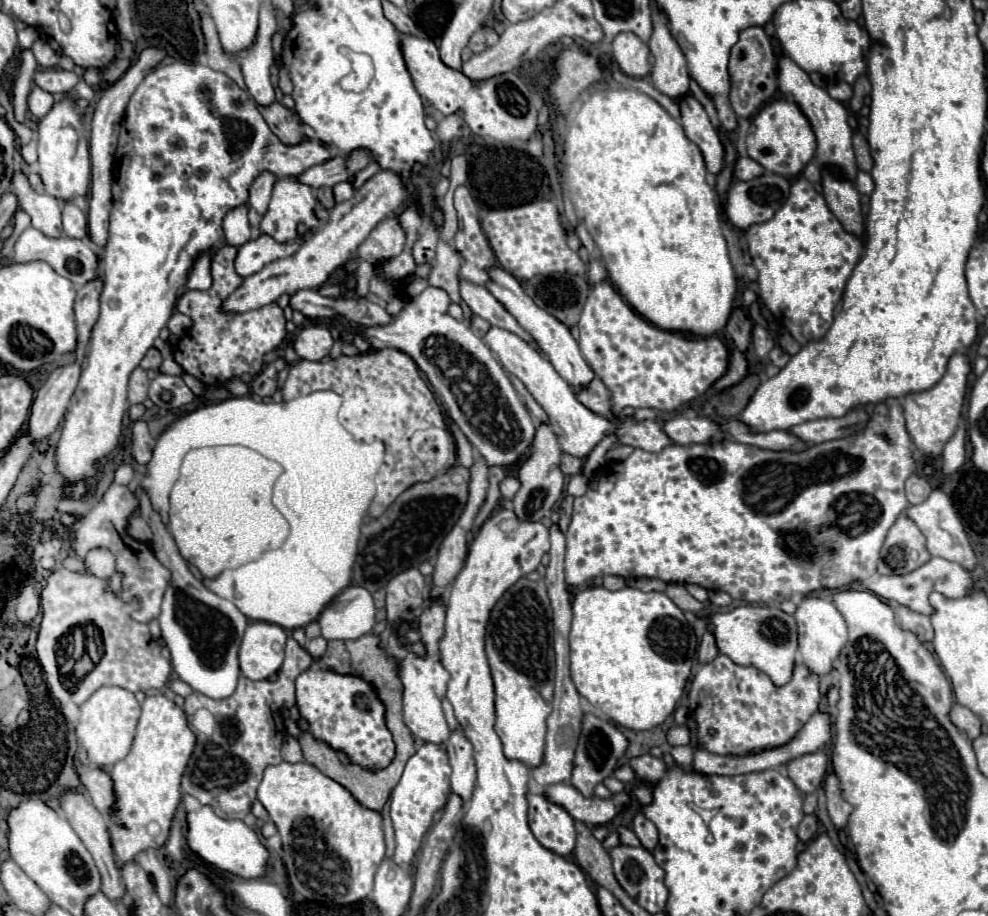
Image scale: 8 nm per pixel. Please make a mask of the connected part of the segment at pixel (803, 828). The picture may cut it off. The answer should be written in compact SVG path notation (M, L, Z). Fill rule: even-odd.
M816 813L804 815L804 819L802 819L800 827L798 827L800 841L810 841L816 833L818 833L818 817L816 817Z

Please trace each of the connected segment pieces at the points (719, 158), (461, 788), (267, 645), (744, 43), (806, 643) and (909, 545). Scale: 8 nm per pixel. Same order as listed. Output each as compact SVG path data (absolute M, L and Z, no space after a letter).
M690 93L684 95L678 101L678 105L680 105L680 123L684 125L686 137L700 147L706 161L706 169L714 175L720 173L724 161L724 149L704 107Z
M454 729L450 733L450 739L446 741L446 751L450 755L450 767L452 767L452 779L450 779L452 793L468 801L476 785L476 765L472 745L460 729Z
M252 621L240 645L240 671L244 677L262 681L280 669L284 661L286 631L272 623Z
M746 27L740 31L738 43L730 49L728 71L730 71L730 105L736 117L750 119L776 93L776 57L764 27Z
M804 597L794 613L794 619L798 623L798 653L800 661L818 677L828 675L832 671L832 663L840 655L842 647L848 641L848 631L846 631L846 621L836 609L836 605L830 599L824 597Z
M906 511L890 527L878 563L878 573L882 575L904 575L930 559L926 549L926 539L916 523L906 515Z

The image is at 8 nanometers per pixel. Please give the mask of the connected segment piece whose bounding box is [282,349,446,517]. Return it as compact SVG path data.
M382 349L362 353L358 357L338 357L326 363L322 361L300 361L290 367L284 383L284 401L330 389L344 397L340 411L340 423L358 441L382 441L386 445L384 465L376 477L376 497L370 505L370 517L380 517L388 505L410 485L418 481L430 481L432 475L424 463L410 453L410 437L428 427L446 427L442 409L438 407L430 387L420 377L416 363L398 349Z

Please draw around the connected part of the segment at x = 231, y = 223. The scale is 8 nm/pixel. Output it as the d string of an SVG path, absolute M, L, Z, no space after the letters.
M236 207L224 217L224 243L244 245L250 241L252 229L246 217L246 207Z

